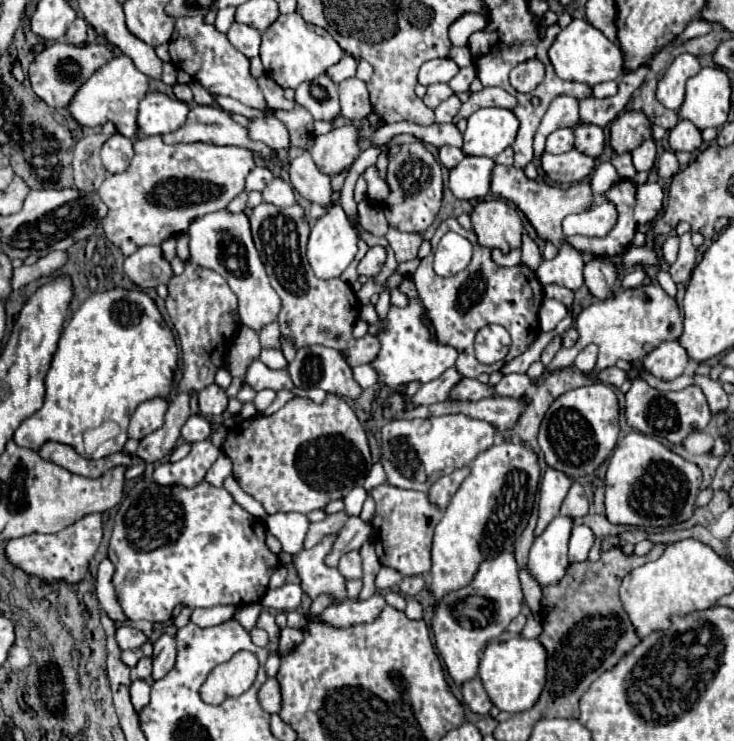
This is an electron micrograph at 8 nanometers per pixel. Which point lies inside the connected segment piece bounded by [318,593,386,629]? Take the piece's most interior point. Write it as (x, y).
(349, 612)

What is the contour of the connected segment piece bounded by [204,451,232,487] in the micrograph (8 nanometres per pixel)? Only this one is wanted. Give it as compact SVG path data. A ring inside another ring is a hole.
M222 451L222 453L218 455L216 463L208 469L208 473L206 473L204 479L206 479L210 485L220 487L220 485L224 483L224 479L226 479L230 473L232 473L232 463L230 463L230 459L226 457L226 453Z

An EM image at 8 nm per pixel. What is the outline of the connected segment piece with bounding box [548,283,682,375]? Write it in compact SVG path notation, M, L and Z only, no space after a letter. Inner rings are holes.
M650 283L640 285L636 289L624 289L612 299L598 301L582 309L576 317L576 329L580 333L578 343L571 348L563 347L548 365L548 371L572 365L580 349L590 343L596 343L600 349L592 375L600 375L600 371L614 367L618 359L626 359L630 363L642 361L654 347L658 347L658 343L678 339L682 335L682 315L678 311L676 301L668 297L658 283Z

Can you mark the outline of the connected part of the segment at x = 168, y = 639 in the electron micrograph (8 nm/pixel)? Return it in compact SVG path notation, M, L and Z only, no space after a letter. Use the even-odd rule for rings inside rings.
M164 633L156 643L154 643L154 655L152 655L152 661L154 661L154 671L152 671L152 677L154 679L162 679L176 663L176 639L168 633Z

